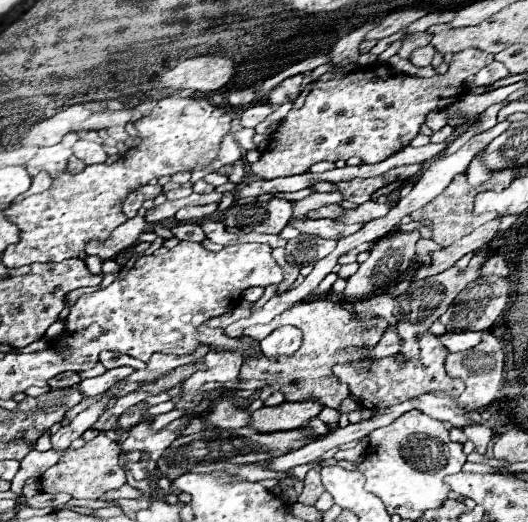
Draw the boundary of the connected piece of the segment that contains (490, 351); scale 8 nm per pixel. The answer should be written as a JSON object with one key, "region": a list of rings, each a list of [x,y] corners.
{"region":[[[483,332],[483,338],[479,342],[479,346],[465,350],[465,352],[457,352],[457,354],[449,354],[445,360],[445,370],[449,376],[453,378],[461,378],[465,382],[465,392],[459,396],[459,408],[469,412],[469,410],[479,410],[485,408],[487,404],[493,402],[493,398],[497,396],[497,392],[503,386],[503,348],[501,342],[491,334],[491,332]]]}

